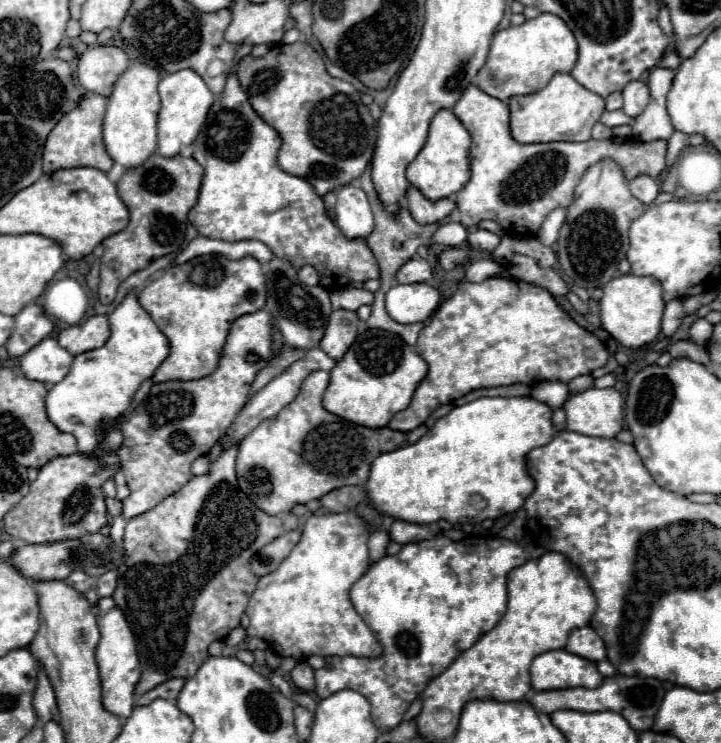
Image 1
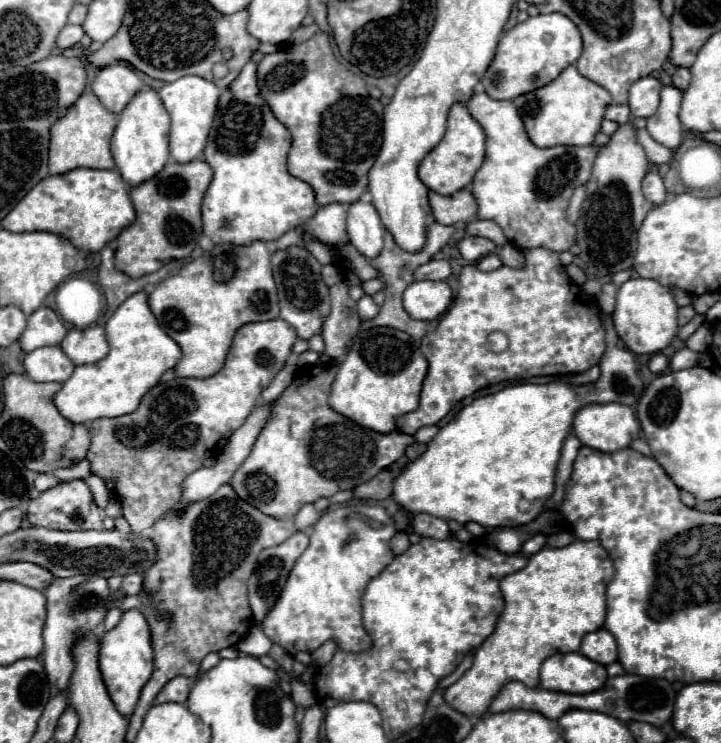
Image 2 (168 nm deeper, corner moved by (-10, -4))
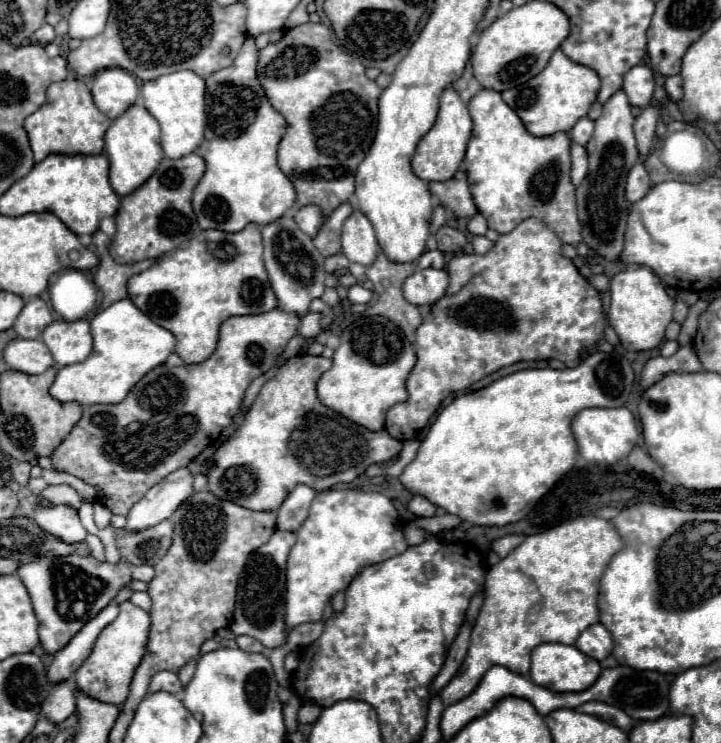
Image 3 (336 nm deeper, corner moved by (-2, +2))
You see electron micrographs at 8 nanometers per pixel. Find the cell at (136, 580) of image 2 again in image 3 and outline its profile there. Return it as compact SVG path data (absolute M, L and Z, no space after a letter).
M143 564L143 566L135 566L133 570L133 580L143 580L143 582L151 582L151 578L155 576L155 570L153 566L149 564Z

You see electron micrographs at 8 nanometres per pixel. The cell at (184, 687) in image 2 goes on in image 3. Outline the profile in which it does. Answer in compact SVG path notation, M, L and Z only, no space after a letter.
M157 672L153 678L151 678L151 684L149 684L149 692L159 692L159 690L165 690L165 692L171 692L171 694L179 694L181 692L181 682L177 678L175 672Z

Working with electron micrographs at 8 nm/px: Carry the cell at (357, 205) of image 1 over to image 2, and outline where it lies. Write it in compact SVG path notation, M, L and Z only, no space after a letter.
M357 200L347 208L349 242L365 256L375 258L383 248L383 224L371 202Z

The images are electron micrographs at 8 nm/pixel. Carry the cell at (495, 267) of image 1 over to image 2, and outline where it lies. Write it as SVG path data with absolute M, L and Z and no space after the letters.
M487 254L487 256L483 256L483 258L477 262L477 268L483 270L483 272L491 272L491 270L497 270L497 268L501 268L501 266L503 266L503 264L501 264L501 260L499 260L497 254Z

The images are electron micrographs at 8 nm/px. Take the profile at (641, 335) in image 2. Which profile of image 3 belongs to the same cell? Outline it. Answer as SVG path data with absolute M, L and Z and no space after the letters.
M649 268L621 270L611 278L611 304L607 310L609 324L617 332L625 350L641 352L659 346L665 338L665 328L673 320L673 298L667 294L661 280Z

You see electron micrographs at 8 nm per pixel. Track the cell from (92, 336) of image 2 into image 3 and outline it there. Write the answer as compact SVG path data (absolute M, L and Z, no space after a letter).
M55 320L43 330L41 338L59 368L83 362L83 358L91 354L91 330L87 320Z

